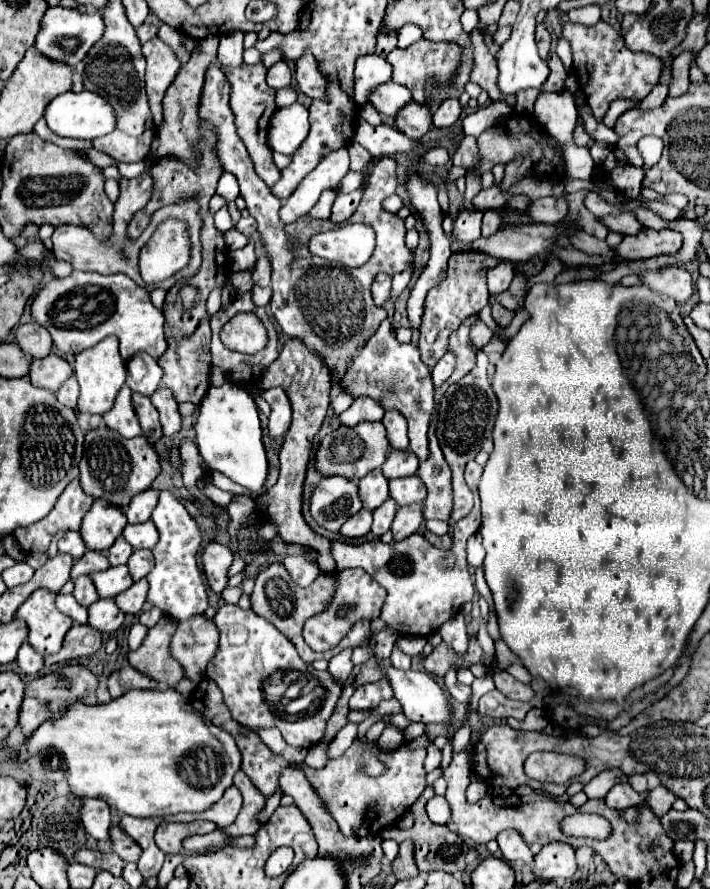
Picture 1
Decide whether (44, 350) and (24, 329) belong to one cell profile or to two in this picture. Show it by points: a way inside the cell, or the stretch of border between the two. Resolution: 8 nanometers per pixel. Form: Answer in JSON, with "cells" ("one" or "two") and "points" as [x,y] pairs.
{"cells":"one","points":[[29,343]]}

